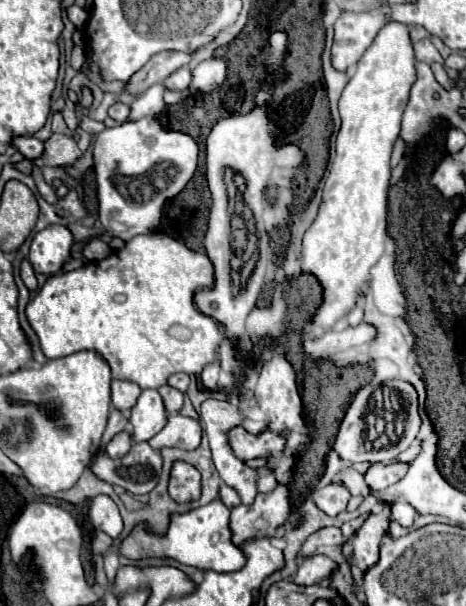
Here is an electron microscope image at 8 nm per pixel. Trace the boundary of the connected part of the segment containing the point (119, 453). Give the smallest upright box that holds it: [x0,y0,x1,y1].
[105,431,133,457]

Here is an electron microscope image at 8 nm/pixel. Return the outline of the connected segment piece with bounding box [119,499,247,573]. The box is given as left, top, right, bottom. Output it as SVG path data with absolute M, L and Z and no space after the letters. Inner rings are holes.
M221 499L211 501L205 507L193 509L185 515L173 515L169 531L165 537L157 537L145 531L143 525L137 525L133 533L121 543L121 553L133 561L141 557L171 557L183 565L191 565L197 569L213 569L219 573L233 573L239 571L247 557L245 553L231 541L231 527L229 527L231 511L225 507Z

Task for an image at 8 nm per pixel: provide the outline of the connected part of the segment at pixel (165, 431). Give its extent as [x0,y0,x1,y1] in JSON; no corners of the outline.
[149,415,203,451]

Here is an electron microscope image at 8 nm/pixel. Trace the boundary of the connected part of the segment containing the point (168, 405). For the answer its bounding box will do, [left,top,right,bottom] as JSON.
[159,385,183,413]

